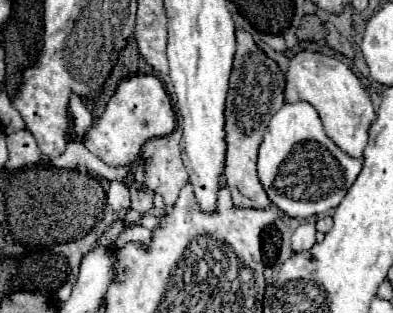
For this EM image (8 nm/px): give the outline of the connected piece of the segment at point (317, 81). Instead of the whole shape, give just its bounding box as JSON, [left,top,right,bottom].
[285,50,377,158]

